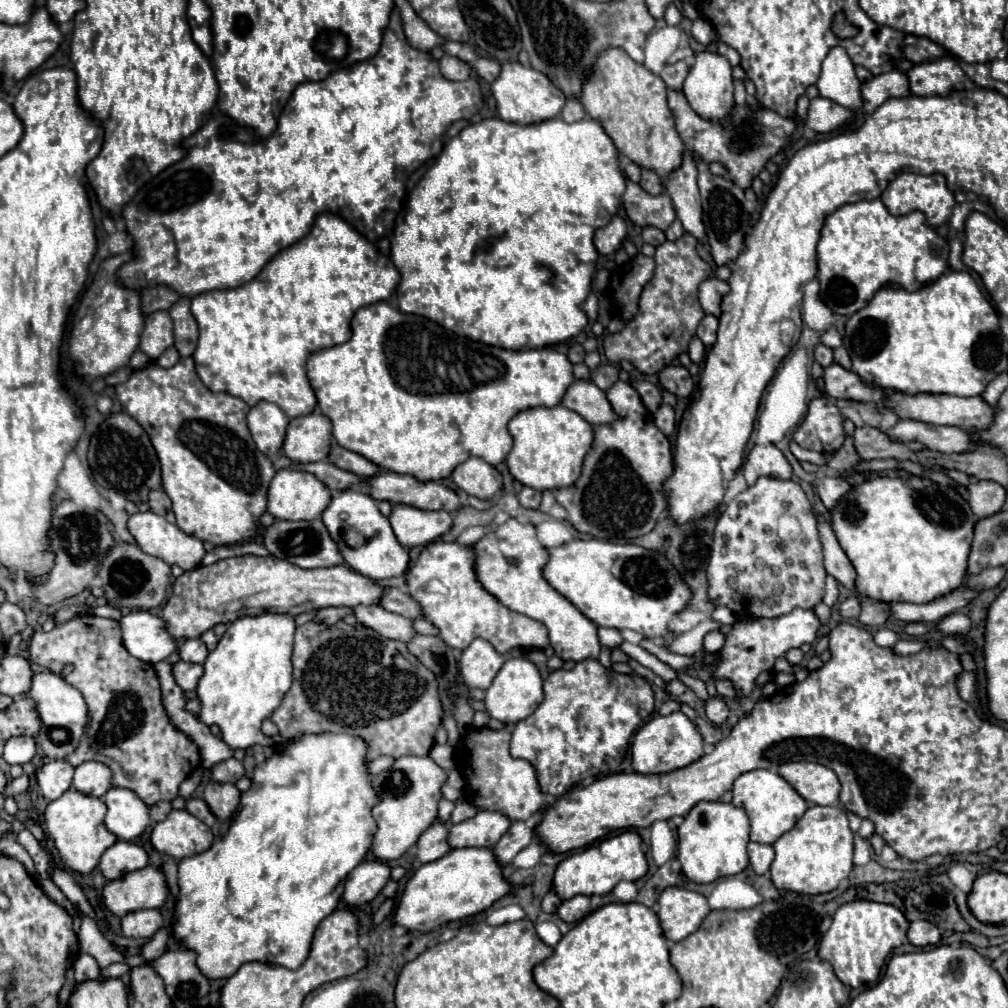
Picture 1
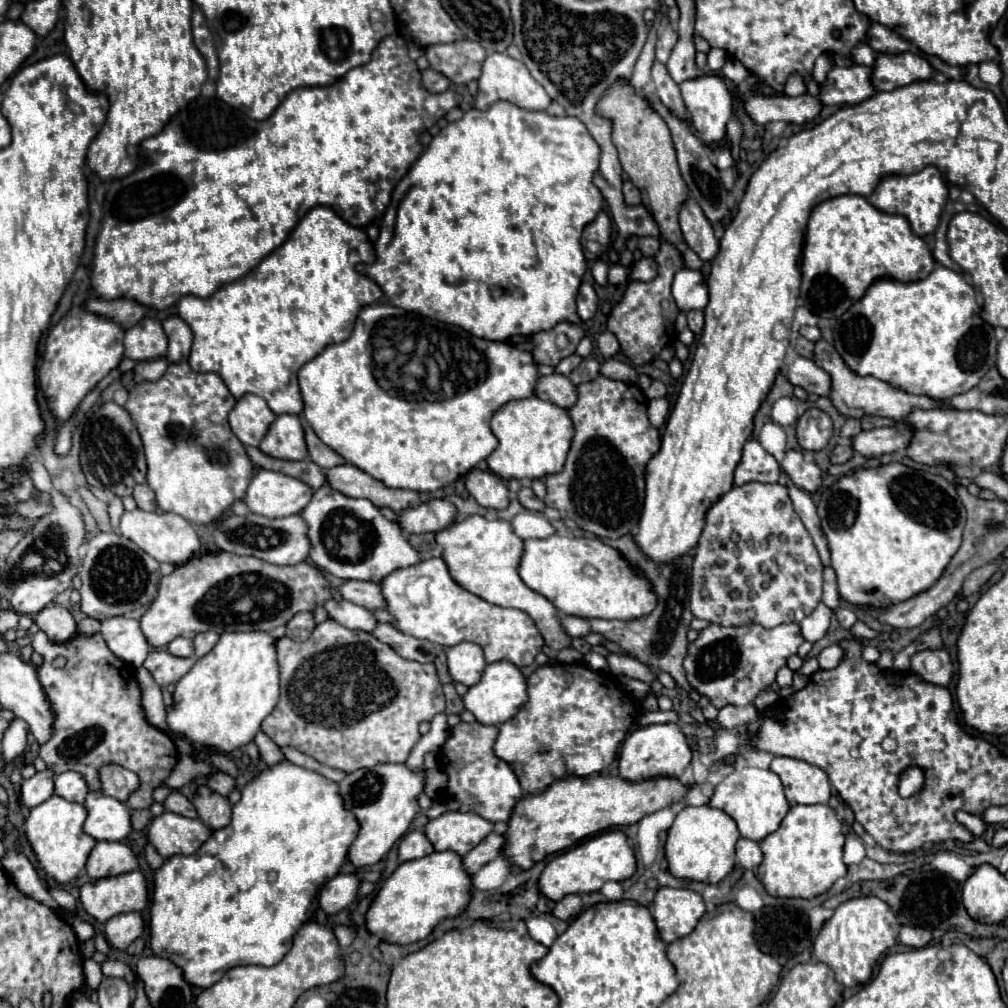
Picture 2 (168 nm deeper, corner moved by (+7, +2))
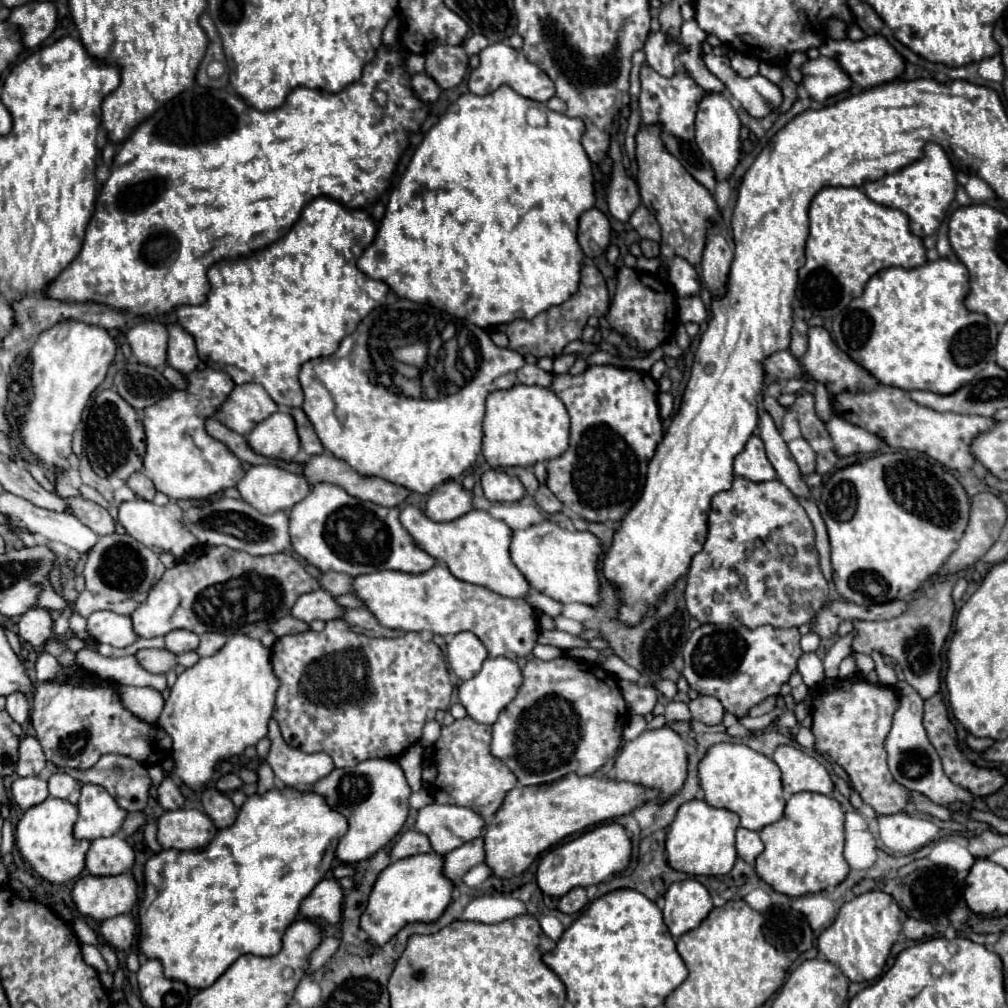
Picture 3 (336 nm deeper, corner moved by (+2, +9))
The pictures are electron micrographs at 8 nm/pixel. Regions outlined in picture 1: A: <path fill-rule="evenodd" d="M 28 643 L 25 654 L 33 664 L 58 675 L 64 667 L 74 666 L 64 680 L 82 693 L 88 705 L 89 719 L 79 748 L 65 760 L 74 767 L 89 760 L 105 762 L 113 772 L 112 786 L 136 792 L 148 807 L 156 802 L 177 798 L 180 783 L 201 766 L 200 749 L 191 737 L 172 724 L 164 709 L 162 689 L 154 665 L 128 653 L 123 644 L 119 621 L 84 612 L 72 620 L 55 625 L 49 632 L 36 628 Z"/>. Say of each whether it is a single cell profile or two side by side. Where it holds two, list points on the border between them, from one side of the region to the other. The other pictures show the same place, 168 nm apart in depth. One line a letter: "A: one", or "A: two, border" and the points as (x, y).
A: one

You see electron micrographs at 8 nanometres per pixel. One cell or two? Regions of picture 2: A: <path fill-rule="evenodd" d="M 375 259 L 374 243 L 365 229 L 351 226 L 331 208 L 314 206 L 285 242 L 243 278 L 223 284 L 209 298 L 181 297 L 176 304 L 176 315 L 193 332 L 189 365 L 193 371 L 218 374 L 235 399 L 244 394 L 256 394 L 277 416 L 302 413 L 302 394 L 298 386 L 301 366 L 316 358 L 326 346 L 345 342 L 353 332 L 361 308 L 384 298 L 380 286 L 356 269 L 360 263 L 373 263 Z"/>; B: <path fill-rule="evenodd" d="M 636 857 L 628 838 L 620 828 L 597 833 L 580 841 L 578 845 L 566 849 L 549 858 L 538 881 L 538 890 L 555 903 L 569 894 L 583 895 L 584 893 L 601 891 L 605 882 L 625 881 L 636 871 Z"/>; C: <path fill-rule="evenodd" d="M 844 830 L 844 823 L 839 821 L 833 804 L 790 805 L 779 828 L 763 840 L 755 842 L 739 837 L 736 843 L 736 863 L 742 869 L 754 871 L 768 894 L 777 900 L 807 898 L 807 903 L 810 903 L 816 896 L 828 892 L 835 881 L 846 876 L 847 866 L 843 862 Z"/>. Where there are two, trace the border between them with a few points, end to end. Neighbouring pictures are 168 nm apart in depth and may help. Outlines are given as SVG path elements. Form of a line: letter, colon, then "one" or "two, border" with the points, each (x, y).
A: one
B: one
C: two, border (758, 842), (762, 853), (762, 860), (755, 868), (755, 871)

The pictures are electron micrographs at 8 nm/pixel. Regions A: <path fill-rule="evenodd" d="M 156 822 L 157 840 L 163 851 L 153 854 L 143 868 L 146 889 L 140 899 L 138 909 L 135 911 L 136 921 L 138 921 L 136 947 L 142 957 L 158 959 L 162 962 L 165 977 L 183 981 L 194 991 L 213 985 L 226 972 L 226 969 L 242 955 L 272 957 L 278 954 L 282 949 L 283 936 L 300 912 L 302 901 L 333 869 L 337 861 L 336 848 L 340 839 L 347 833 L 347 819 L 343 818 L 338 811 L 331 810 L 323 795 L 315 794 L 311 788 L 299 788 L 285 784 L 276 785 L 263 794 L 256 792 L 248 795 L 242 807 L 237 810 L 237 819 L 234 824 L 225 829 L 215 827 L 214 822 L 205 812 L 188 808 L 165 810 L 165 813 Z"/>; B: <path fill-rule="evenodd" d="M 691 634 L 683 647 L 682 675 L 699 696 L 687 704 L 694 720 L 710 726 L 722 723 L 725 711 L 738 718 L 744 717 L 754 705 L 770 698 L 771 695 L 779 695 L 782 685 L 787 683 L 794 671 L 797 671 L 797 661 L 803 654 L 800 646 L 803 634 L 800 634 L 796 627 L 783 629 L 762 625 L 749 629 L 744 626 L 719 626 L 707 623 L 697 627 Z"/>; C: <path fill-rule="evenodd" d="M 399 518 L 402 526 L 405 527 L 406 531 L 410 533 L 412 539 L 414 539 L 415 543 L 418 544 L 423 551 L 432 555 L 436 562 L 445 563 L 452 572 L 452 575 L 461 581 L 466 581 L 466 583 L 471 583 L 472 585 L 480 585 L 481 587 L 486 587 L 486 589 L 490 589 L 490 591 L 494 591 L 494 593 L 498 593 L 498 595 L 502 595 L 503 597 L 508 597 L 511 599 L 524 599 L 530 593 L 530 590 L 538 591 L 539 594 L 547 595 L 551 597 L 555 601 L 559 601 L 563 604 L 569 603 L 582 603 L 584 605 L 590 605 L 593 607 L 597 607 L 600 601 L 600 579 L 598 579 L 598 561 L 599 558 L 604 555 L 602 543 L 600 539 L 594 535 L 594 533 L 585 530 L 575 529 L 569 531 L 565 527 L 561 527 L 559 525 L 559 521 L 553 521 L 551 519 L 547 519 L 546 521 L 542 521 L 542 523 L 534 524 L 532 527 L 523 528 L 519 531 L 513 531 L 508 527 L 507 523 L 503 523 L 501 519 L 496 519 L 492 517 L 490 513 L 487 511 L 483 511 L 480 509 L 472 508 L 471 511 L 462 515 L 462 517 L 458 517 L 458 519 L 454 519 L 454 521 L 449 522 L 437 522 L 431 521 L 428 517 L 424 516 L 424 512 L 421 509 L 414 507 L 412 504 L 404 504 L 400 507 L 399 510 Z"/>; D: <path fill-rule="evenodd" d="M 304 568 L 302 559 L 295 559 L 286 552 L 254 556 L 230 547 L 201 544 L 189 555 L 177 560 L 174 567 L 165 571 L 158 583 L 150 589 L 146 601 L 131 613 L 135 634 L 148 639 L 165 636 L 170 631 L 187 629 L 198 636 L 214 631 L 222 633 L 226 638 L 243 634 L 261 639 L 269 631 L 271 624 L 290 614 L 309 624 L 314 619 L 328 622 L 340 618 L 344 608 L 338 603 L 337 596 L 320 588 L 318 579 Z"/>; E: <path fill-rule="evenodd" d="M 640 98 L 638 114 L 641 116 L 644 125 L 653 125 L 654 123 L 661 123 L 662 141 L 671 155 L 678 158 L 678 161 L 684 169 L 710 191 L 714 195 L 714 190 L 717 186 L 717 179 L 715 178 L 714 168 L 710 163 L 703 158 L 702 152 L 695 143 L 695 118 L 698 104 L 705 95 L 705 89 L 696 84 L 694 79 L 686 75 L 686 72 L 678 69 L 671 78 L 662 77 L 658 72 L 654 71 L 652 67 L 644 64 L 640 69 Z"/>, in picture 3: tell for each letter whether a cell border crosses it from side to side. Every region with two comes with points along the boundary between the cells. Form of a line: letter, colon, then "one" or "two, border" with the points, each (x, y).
A: two, border (219, 829), (201, 849), (168, 848), (163, 850)
B: two, border (699, 695), (714, 696), (725, 710)
C: two, border (513, 531), (509, 544), (510, 560), (529, 583), (531, 589)
D: two, border (319, 588), (303, 593), (293, 604), (290, 609), (291, 613)
E: one

